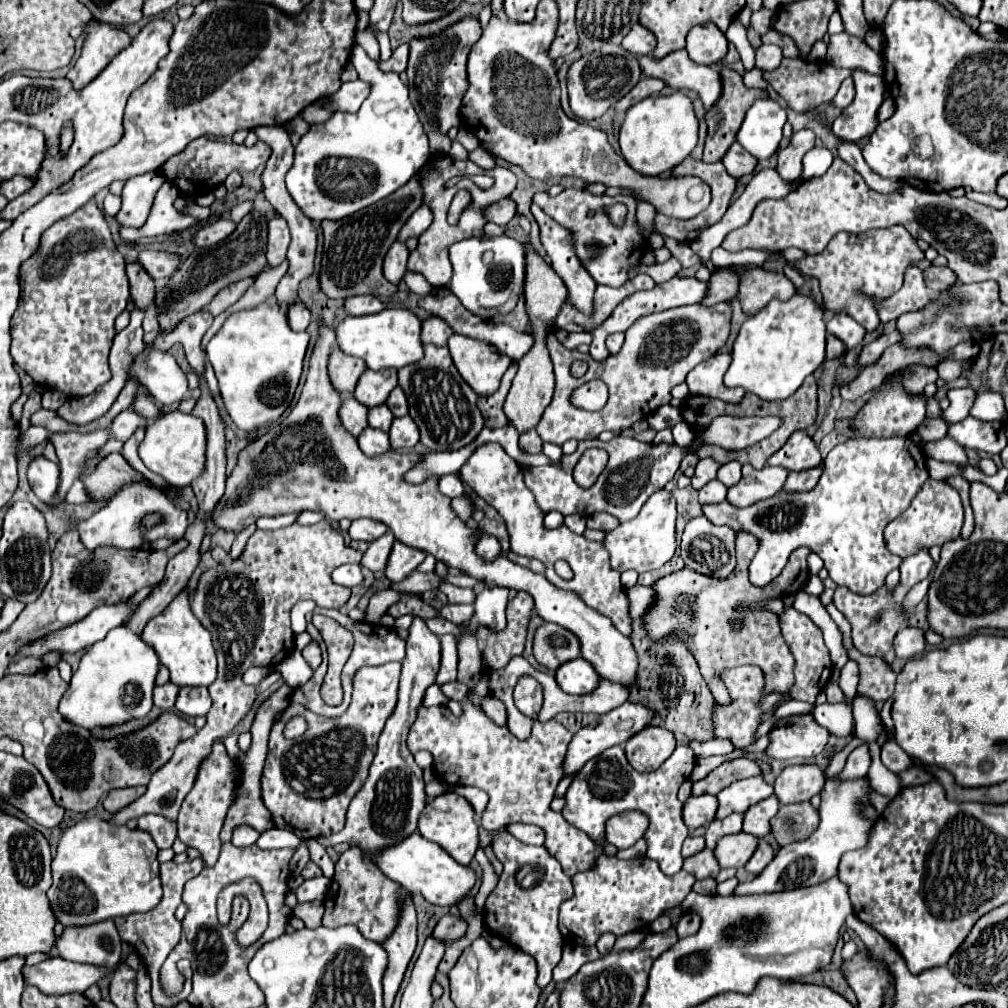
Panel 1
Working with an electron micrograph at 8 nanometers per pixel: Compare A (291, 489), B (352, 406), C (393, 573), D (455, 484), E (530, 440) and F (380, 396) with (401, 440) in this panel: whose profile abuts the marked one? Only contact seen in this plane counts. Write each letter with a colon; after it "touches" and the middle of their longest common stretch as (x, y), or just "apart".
A: touches (402, 449)
B: apart
C: apart
D: apart
E: apart
F: apart

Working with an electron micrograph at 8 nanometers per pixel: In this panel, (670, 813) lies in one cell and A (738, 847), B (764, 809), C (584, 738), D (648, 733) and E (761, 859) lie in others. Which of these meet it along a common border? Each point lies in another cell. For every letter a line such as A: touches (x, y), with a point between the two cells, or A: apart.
A: apart
B: apart
C: touches (598, 755)
D: touches (644, 771)
E: apart

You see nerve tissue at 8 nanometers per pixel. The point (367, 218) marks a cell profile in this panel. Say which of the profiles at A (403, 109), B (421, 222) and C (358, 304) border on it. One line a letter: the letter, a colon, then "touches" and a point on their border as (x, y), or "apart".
A: touches (379, 200)
B: touches (408, 219)
C: touches (364, 294)

